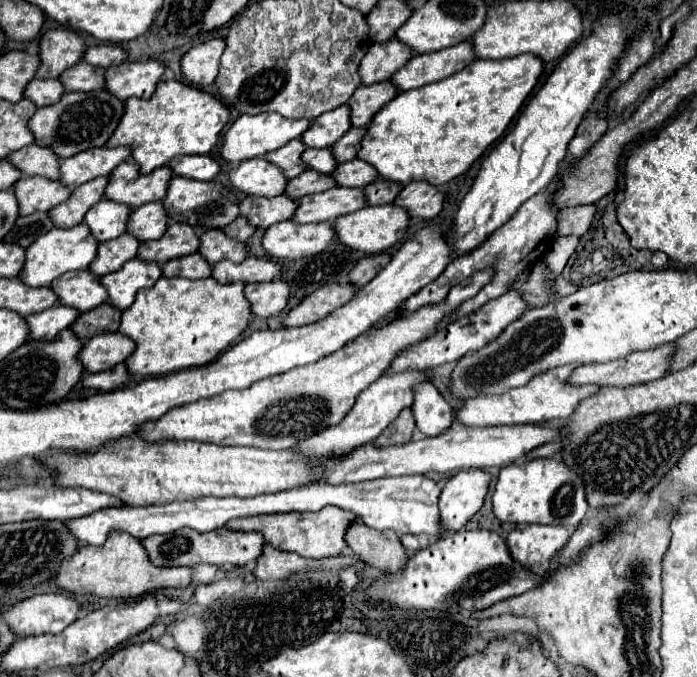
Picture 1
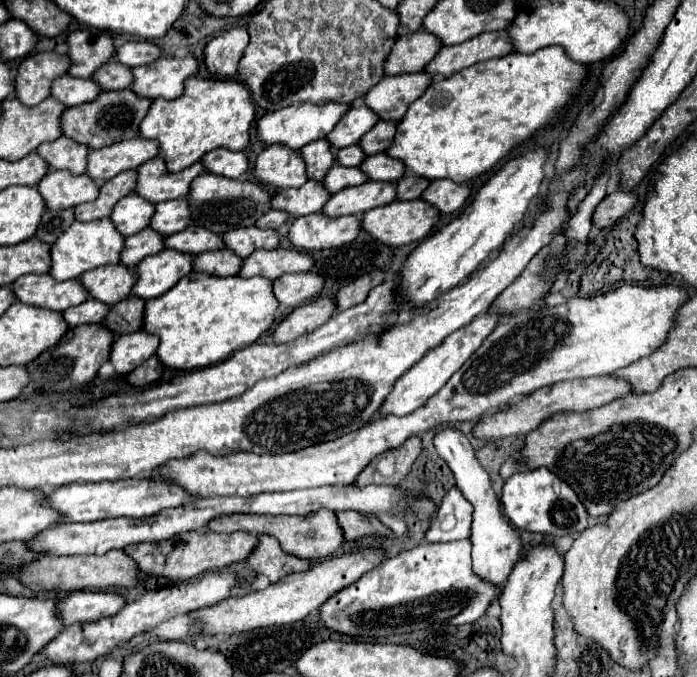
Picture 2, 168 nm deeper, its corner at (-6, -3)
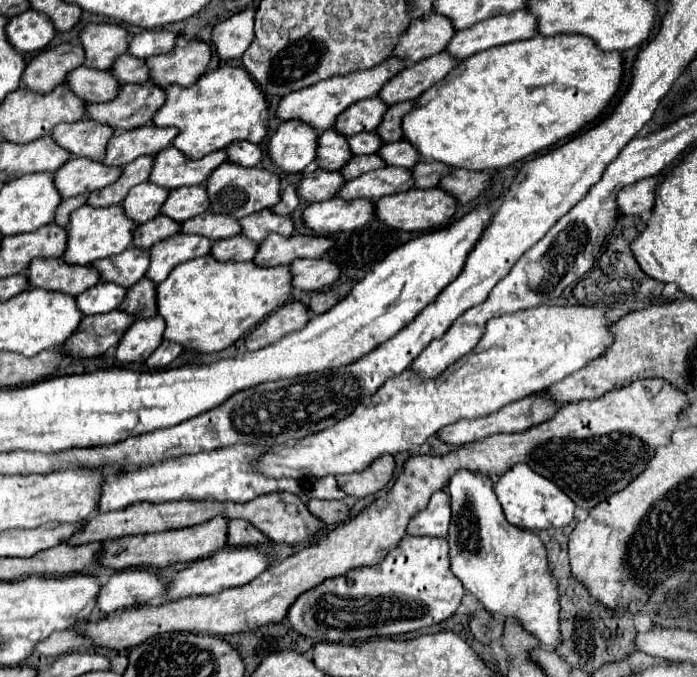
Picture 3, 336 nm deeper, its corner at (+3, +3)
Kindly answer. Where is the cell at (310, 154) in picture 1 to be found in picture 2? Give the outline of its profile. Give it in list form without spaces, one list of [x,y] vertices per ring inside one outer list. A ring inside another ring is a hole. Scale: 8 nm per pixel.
[[[350,145],[350,147],[338,149],[336,151],[336,159],[344,167],[360,167],[360,163],[366,159],[366,153],[358,145]]]

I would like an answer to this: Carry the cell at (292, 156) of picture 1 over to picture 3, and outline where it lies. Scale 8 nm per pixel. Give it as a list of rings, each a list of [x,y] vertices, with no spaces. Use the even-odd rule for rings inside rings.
[[[327,129],[319,135],[315,161],[321,169],[337,171],[347,159],[351,159],[351,151],[347,149],[347,139],[343,135],[339,135],[335,129]]]

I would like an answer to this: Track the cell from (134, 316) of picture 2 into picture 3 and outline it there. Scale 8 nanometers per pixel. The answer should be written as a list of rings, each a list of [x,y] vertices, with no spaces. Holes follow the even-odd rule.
[[[145,277],[137,281],[131,289],[127,289],[127,295],[119,309],[135,319],[157,315],[155,313],[155,283],[145,281]]]

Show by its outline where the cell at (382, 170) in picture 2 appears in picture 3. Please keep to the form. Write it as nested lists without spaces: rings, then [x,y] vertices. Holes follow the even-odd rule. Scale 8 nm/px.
[[[395,141],[395,143],[385,143],[377,155],[385,161],[385,165],[395,165],[403,169],[411,169],[419,161],[419,153],[407,145],[407,141]]]

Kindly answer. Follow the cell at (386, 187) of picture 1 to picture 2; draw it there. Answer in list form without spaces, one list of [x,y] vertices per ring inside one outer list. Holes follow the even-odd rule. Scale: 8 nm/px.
[[[404,175],[396,187],[398,187],[398,199],[416,199],[426,191],[430,185],[430,179],[420,179],[420,175]]]

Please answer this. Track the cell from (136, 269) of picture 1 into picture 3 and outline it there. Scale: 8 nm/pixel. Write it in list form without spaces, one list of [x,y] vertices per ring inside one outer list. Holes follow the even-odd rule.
[[[177,233],[169,239],[163,239],[149,249],[151,265],[145,273],[145,277],[153,283],[165,281],[173,267],[177,267],[179,263],[185,263],[189,259],[207,255],[209,247],[211,247],[211,239],[199,237],[199,235]]]

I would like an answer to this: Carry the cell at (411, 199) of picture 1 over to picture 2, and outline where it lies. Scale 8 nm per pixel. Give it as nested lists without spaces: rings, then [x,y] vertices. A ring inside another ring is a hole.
[[[436,179],[424,191],[422,199],[432,203],[436,209],[440,209],[440,213],[446,215],[464,207],[470,195],[472,195],[472,189],[466,183],[458,185],[458,183],[452,183],[450,179]]]

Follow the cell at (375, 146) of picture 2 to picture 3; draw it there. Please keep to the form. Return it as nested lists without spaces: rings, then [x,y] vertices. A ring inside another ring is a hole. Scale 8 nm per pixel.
[[[405,101],[405,103],[397,103],[393,107],[387,109],[387,113],[383,115],[383,121],[379,123],[379,127],[375,129],[375,133],[381,137],[381,141],[391,143],[391,141],[399,141],[401,139],[401,129],[399,123],[403,119],[403,115],[411,109],[415,101]]]

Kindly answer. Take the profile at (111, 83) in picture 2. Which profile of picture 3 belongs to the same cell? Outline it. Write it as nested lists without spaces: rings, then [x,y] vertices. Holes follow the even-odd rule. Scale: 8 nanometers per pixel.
[[[121,55],[113,61],[111,69],[113,77],[121,83],[145,83],[149,81],[149,73],[147,73],[147,65],[143,59],[135,59],[131,55]]]

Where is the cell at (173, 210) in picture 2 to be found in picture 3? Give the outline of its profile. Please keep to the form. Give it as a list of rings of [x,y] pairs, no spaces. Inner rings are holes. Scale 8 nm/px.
[[[183,187],[169,193],[161,207],[161,215],[171,217],[177,223],[183,223],[207,209],[207,193],[205,187]]]

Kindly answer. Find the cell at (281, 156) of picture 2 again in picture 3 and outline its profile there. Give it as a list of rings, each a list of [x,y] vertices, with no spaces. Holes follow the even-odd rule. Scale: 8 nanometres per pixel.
[[[285,121],[269,139],[267,155],[285,173],[299,173],[315,159],[319,133],[305,123]]]

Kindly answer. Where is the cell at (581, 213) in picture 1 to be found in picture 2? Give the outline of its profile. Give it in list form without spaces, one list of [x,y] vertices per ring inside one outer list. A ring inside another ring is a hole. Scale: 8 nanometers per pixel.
[[[618,189],[610,195],[606,195],[600,205],[596,207],[594,215],[592,215],[592,223],[602,229],[602,227],[610,227],[614,225],[618,219],[626,217],[638,203],[638,197],[632,191],[624,191]]]

